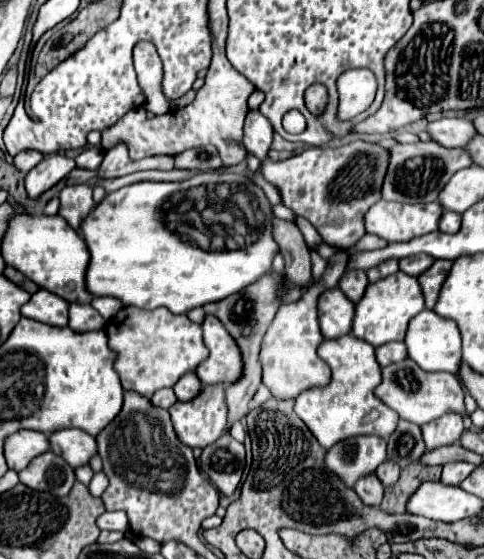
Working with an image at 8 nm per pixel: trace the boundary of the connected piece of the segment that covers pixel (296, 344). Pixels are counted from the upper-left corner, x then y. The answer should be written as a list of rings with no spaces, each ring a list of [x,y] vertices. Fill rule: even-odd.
[[[311,286],[295,304],[283,304],[265,334],[261,346],[261,364],[263,364],[263,384],[271,390],[271,394],[279,400],[297,398],[301,392],[317,386],[327,386],[331,382],[329,366],[317,356],[317,348],[323,342],[319,330],[317,304],[309,304],[309,300],[319,298],[319,290],[323,286]]]

